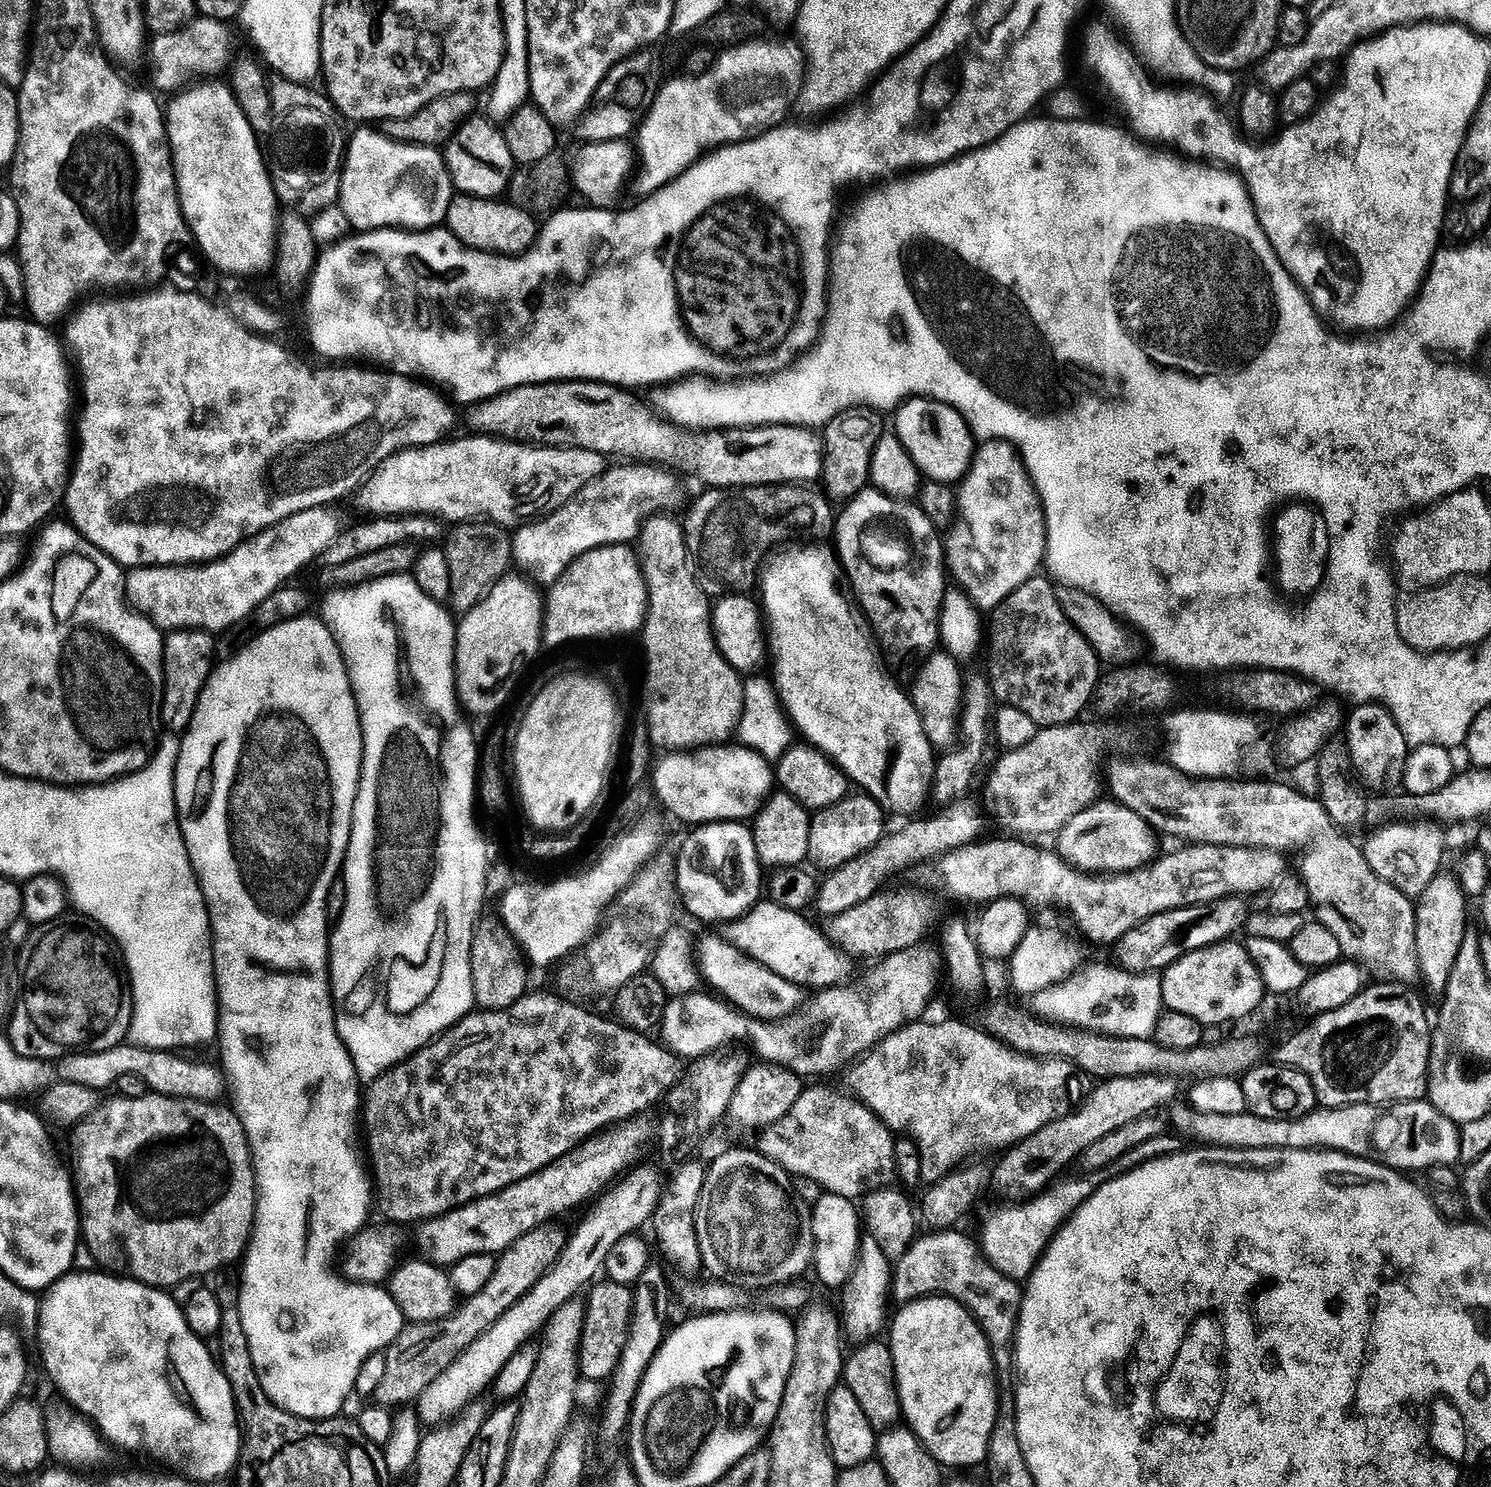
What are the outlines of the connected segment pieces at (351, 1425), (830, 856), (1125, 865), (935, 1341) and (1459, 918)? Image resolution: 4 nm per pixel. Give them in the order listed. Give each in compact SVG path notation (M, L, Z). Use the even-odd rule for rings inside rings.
M241 1345L238 1346L225 1352L224 1364L222 1360L222 1371L232 1385L237 1405L243 1411L244 1409L250 1410L254 1406L248 1430L246 1426L246 1450L247 1453L249 1450L256 1461L261 1462L261 1464L267 1464L276 1457L280 1447L289 1444L299 1444L309 1439L339 1440L338 1438L342 1438L352 1442L363 1443L365 1441L360 1422L357 1419L354 1420L348 1417L348 1414L337 1414L328 1419L320 1420L304 1419L290 1415L288 1412L283 1412L264 1396L258 1396L258 1399L254 1402L254 1394L256 1395L258 1390L256 1371L252 1367L252 1359L247 1349L244 1349Z
M856 795L843 800L840 804L823 808L822 811L811 817L812 829L808 838L808 860L811 863L816 863L818 867L824 868L823 870L841 868L846 862L859 856L861 852L873 848L886 835L886 827L884 828L886 813L884 809L869 795ZM860 819L868 820L868 828ZM835 828L844 833L841 836L832 837L832 831Z
M1104 798L1082 810L1058 834L1059 859L1085 874L1134 872L1157 859L1157 833L1134 810Z
M926 1296L923 1300L914 1300L911 1304L905 1304L899 1309L896 1317L890 1320L890 1332L892 1328L892 1361L896 1367L896 1385L900 1391L900 1411L907 1427L916 1433L917 1438L927 1446L934 1459L945 1469L948 1468L972 1468L975 1464L983 1465L988 1459L988 1443L990 1434L994 1430L994 1422L998 1414L998 1398L1000 1390L996 1386L996 1363L992 1360L992 1348L988 1345L988 1339L982 1334L978 1322L956 1300L945 1296Z
M1442 870L1434 882L1418 898L1416 909L1416 953L1423 983L1428 983L1437 994L1447 990L1447 980L1454 968L1455 958L1465 945L1464 926L1468 918L1469 897L1465 895L1455 871Z

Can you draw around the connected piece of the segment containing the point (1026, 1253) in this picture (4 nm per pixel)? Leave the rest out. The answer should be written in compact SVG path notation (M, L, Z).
M1163 1136L1135 1146L1108 1168L1089 1171L1089 1176L1084 1176L1081 1180L1068 1180L1065 1184L1057 1183L1055 1186L1049 1187L1043 1194L1037 1194L1019 1206L1008 1206L1012 1208L1004 1208L1001 1212L994 1213L984 1224L984 1240L982 1239L982 1251L988 1257L988 1261L1012 1280L1027 1281L1035 1270L1037 1262L1044 1257L1044 1252L1068 1217L1073 1216L1103 1184L1126 1175L1131 1168L1137 1168L1145 1160L1158 1156L1171 1156L1172 1153L1181 1151L1182 1144L1179 1144L1174 1137Z

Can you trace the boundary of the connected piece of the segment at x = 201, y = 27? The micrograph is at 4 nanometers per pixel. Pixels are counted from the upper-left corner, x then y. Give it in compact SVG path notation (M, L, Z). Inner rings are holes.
M197 18L187 24L181 32L155 37L150 44L152 80L157 88L155 91L179 94L193 82L208 82L213 78L222 77L220 75L224 71L227 73L234 60L230 28L222 21Z

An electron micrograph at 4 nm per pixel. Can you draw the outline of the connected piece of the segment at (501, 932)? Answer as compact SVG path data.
M493 913L482 916L483 914L473 925L471 940L471 976L475 984L475 1005L483 1011L506 1009L527 995L529 965L503 921Z

